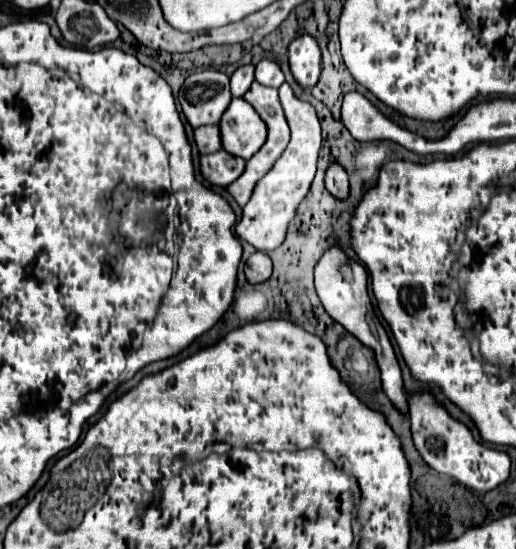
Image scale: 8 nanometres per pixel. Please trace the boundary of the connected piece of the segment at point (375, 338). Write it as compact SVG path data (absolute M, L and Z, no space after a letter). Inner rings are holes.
M331 244L323 252L321 260L315 266L315 290L317 290L317 296L323 304L323 308L327 310L327 314L375 352L375 360L377 360L379 370L381 370L385 394L403 414L407 414L407 398L405 398L405 390L403 390L401 368L399 368L399 362L395 358L391 340L389 340L385 328L381 326L379 318L373 312L369 292L367 292L367 270L365 270L365 266L355 262L355 260L349 260L347 252L339 244Z

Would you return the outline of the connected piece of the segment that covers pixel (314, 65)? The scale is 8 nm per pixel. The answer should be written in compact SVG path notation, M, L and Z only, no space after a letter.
M301 34L289 44L289 66L303 88L317 84L321 74L321 48L311 34Z

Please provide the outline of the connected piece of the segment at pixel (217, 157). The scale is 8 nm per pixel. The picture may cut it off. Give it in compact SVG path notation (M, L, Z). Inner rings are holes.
M225 150L201 156L201 174L205 180L217 186L229 186L245 170L245 160L237 158Z

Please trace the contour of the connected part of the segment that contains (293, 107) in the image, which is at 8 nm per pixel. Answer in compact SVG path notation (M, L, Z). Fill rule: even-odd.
M287 82L279 88L279 100L283 104L285 118L291 128L291 142L281 154L281 158L275 162L275 168L271 168L269 174L263 176L261 182L257 182L249 204L243 208L243 218L235 228L239 238L247 240L251 246L263 252L271 252L279 248L281 242L285 242L289 224L297 216L297 208L307 196L309 186L315 178L317 154L321 148L321 126L315 108L309 102L299 100Z

